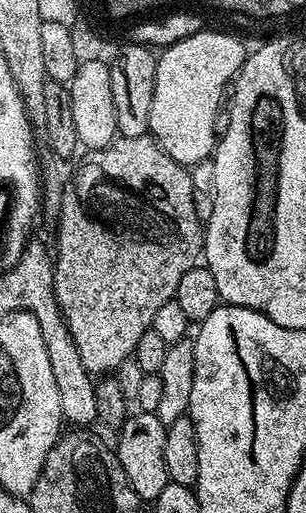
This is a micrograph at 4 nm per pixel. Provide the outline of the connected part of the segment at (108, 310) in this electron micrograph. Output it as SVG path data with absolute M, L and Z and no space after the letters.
M146 135L136 137L135 139L118 136L117 140L112 141L107 147L94 149L86 152L84 155L86 157L82 159L81 166L78 167L77 173L75 169L75 172L72 174L71 184L66 188L65 198L61 204L61 216L59 218L59 224L61 224L61 226L57 229L57 253L55 249L55 260L53 263L53 286L55 287L55 299L59 303L59 311L67 323L67 331L71 335L71 339L75 339L75 347L79 347L79 359L83 359L83 367L90 375L109 375L116 371L126 360L132 358L133 352L135 351L135 343L139 343L139 338L143 336L143 331L152 329L152 320L155 318L159 307L162 307L163 303L167 303L169 300L176 298L179 279L183 279L183 275L187 275L187 271L191 271L198 265L199 258L202 256L205 247L205 225L195 211L195 200L192 199L192 175L190 170L186 168L186 166L179 164L175 159L171 159L171 155L167 155L167 151L163 151L163 147L160 143L154 141L152 136Z

